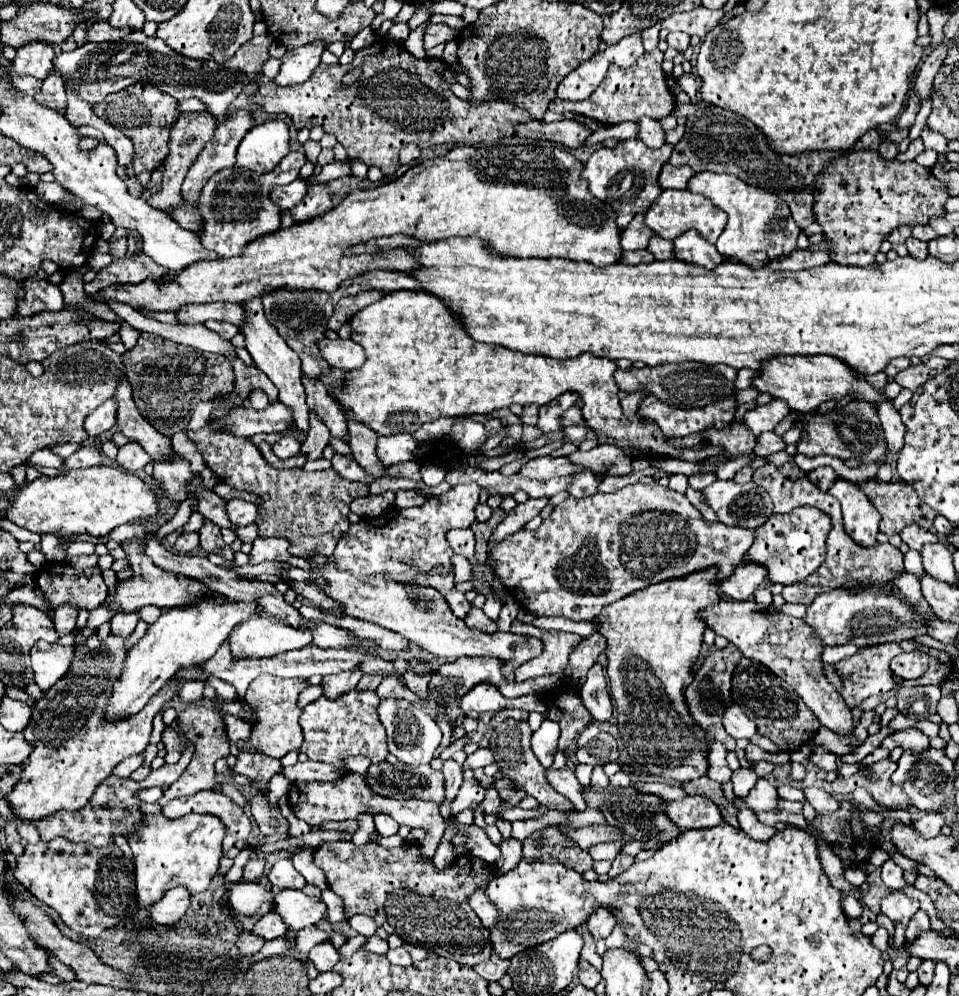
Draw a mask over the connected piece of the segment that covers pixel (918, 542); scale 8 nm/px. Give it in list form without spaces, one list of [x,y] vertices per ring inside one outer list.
[[[907,526],[907,530],[901,532],[901,538],[903,538],[903,542],[905,542],[909,548],[913,548],[913,550],[917,550],[917,552],[921,552],[921,548],[923,548],[925,544],[939,540],[933,532],[923,530],[921,526]]]

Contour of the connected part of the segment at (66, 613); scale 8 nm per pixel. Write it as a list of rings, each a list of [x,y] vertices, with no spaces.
[[[61,606],[59,610],[53,612],[53,622],[57,628],[59,636],[65,636],[69,632],[75,630],[75,618],[77,618],[77,610],[73,606]]]

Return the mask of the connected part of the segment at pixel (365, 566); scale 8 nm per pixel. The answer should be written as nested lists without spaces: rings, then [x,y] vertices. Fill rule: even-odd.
[[[459,484],[443,496],[433,496],[421,506],[413,508],[391,508],[377,518],[363,518],[351,524],[335,546],[333,558],[341,570],[355,576],[383,574],[391,576],[395,582],[415,584],[415,576],[431,572],[431,568],[441,568],[439,574],[449,574],[453,568],[453,550],[447,544],[447,532],[453,528],[467,528],[475,522],[475,506],[479,504],[479,486]]]

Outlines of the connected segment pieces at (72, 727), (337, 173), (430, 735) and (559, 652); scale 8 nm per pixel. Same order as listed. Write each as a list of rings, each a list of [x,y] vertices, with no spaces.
[[[77,650],[79,654],[71,664],[71,674],[35,702],[29,726],[23,730],[27,742],[33,746],[33,754],[29,756],[29,764],[23,766],[13,792],[5,798],[13,808],[13,814],[23,822],[35,822],[59,810],[75,812],[83,808],[91,800],[95,788],[121,760],[141,754],[149,746],[155,714],[177,692],[177,680],[173,678],[139,714],[119,722],[109,722],[103,718],[103,706],[111,696],[111,686],[123,664],[105,650]]]
[[[347,162],[327,164],[327,166],[323,166],[321,174],[317,174],[315,178],[307,179],[308,190],[317,183],[329,182],[329,180],[335,180],[335,178],[341,178],[341,176],[347,176],[347,174],[351,174],[351,166]]]
[[[381,700],[379,718],[383,728],[387,730],[389,752],[397,756],[399,762],[409,766],[419,766],[419,764],[429,764],[433,760],[433,754],[441,742],[441,730],[421,704],[411,706],[407,700]]]
[[[517,620],[511,624],[511,632],[519,634],[519,636],[533,636],[543,642],[543,652],[537,658],[521,664],[515,670],[515,682],[523,682],[523,680],[535,678],[535,676],[543,676],[543,674],[563,672],[569,662],[571,648],[581,642],[581,636],[577,636],[577,634],[547,632],[547,630],[539,630],[535,626],[517,622]]]

